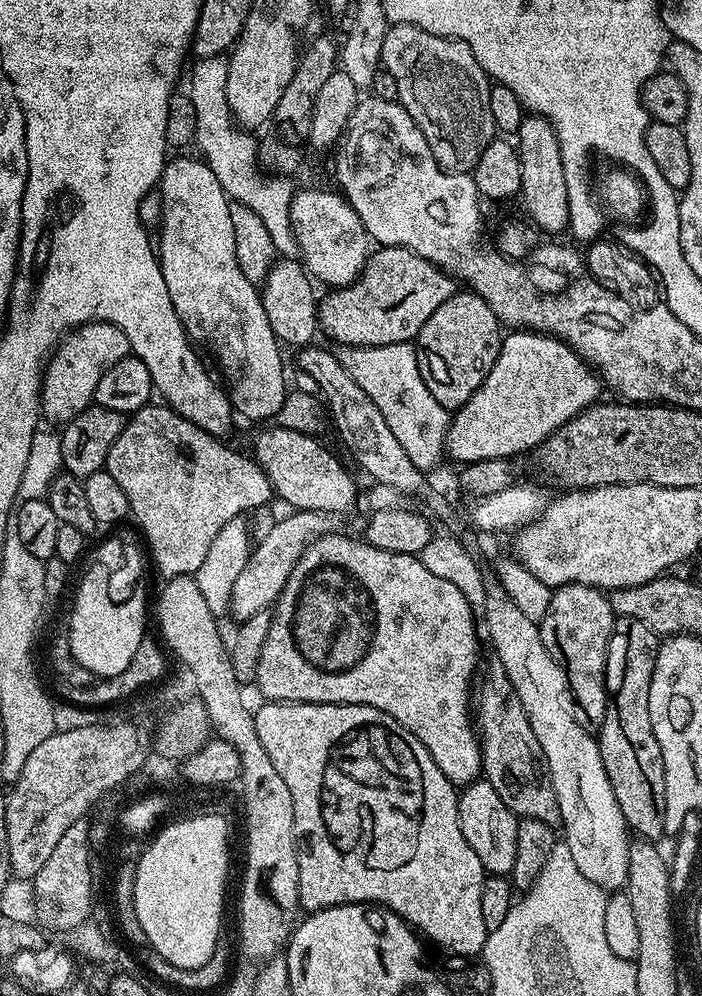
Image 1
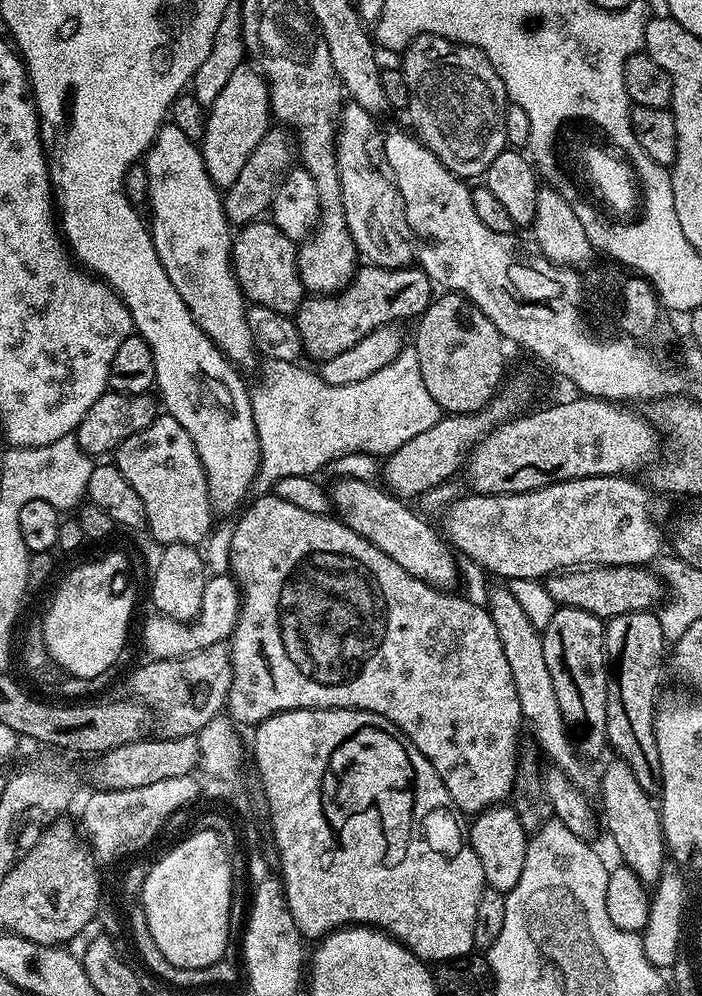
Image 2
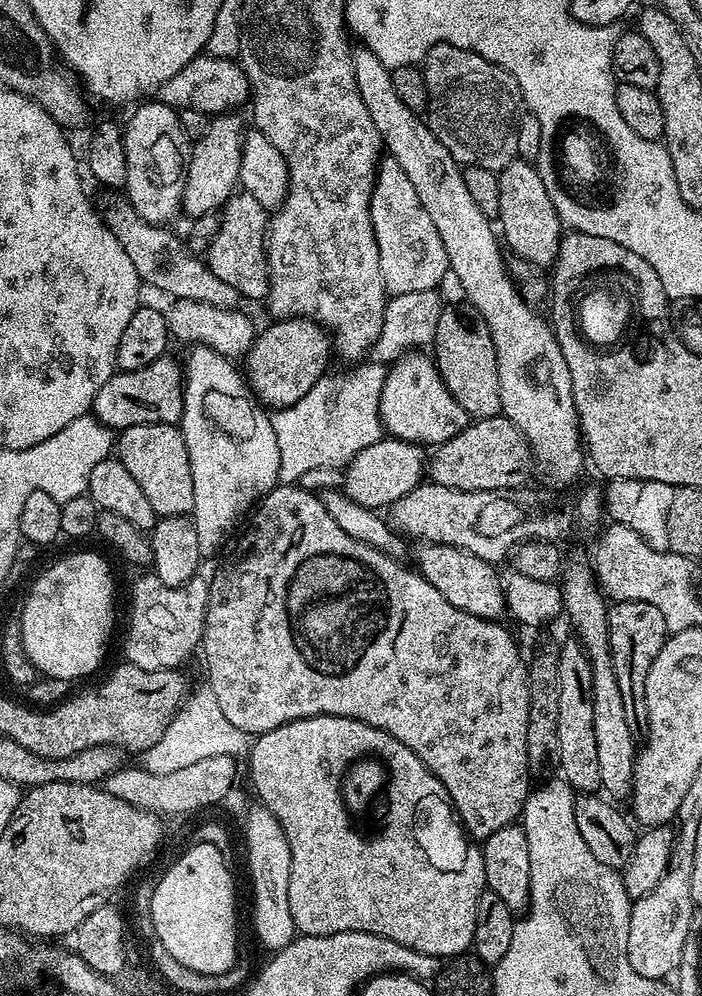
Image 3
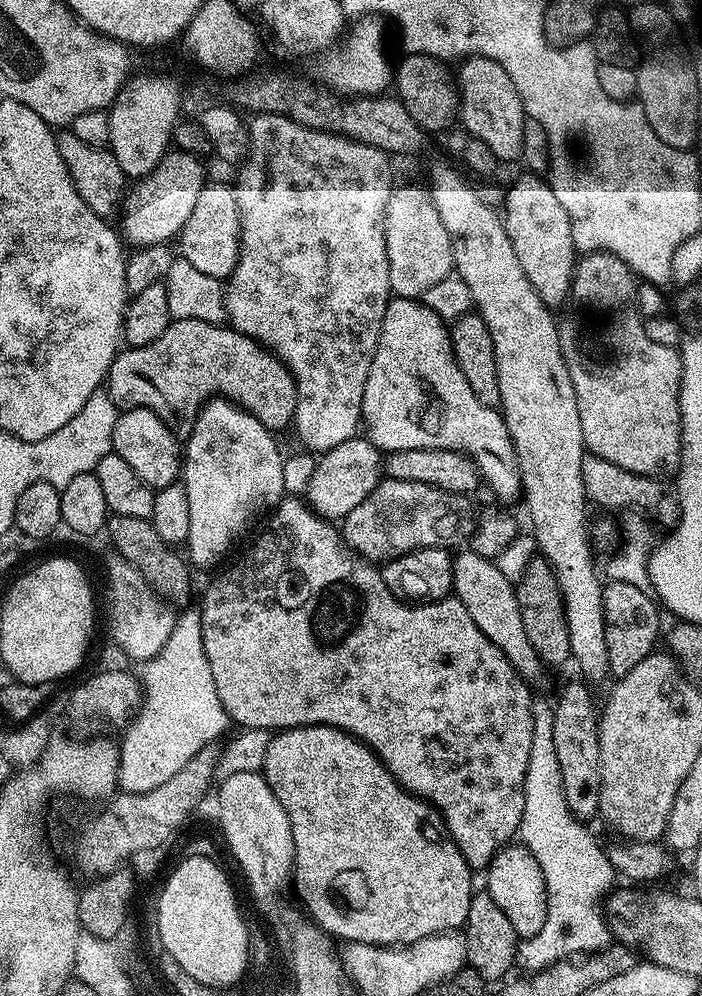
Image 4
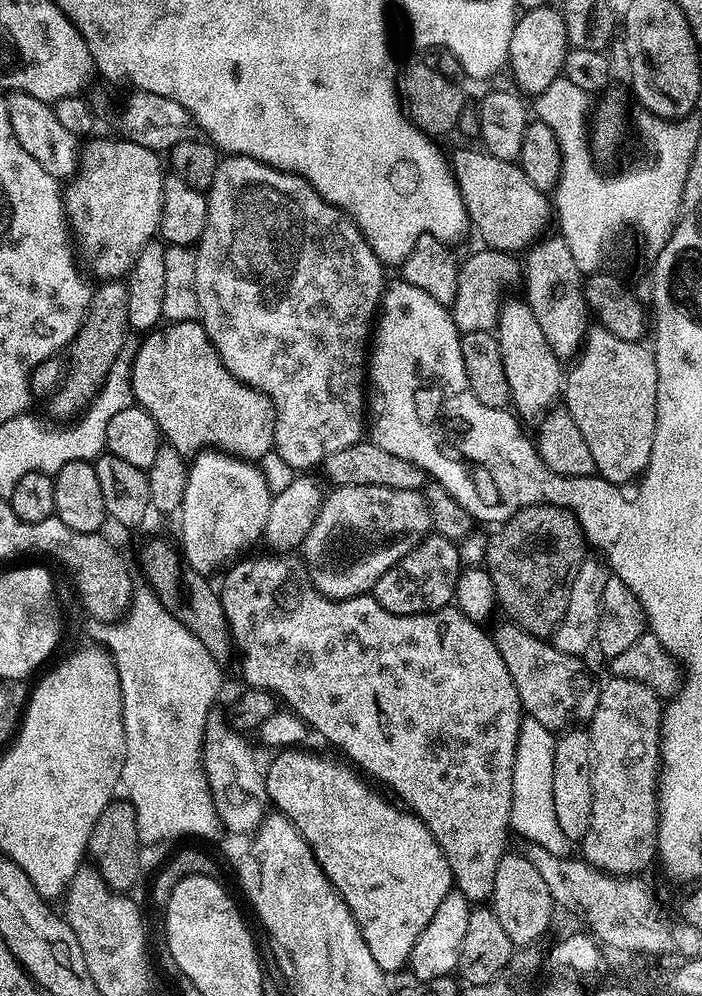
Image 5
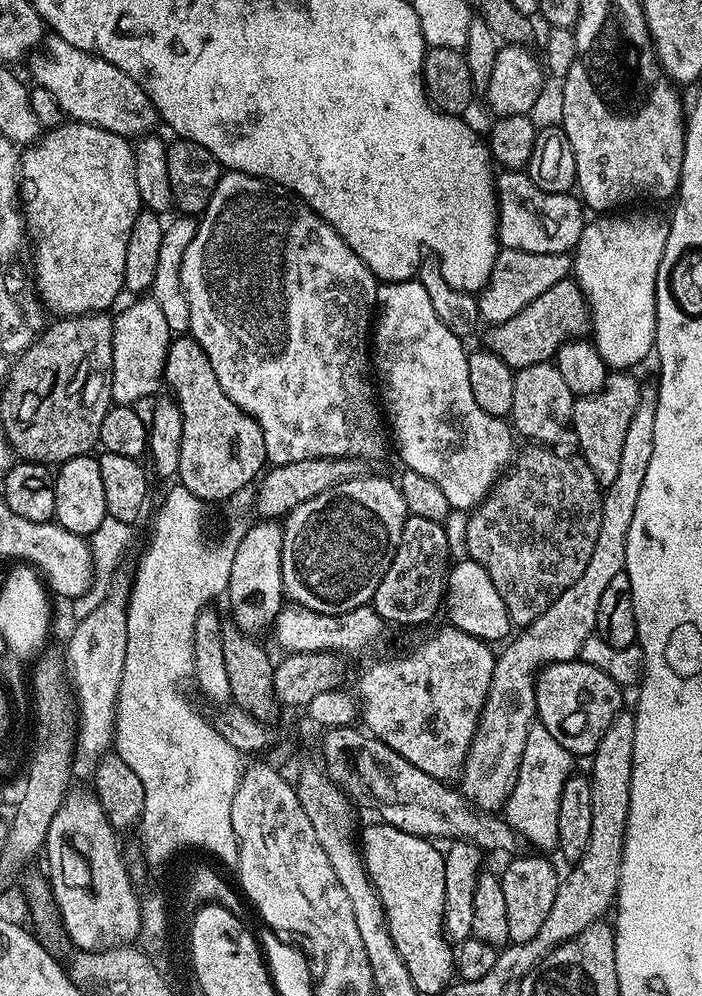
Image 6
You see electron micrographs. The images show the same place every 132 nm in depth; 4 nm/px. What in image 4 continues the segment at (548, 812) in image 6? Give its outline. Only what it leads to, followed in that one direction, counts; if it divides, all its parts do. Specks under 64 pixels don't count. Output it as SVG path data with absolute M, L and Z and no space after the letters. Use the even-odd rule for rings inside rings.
M537 699L532 706L532 721L534 722L534 738L530 738L530 762L526 762L526 782L524 783L524 805L522 806L522 822L520 823L520 831L518 833L519 843L530 850L530 854L534 854L534 858L538 862L538 866L542 870L542 878L546 882L546 922L542 926L542 930L538 934L529 936L519 941L516 949L516 964L519 967L528 968L529 973L539 972L550 967L552 964L559 964L562 960L579 957L581 954L596 954L601 950L609 947L610 941L609 923L606 919L605 909L602 907L602 901L609 895L610 889L613 887L614 873L610 862L608 861L607 851L598 841L592 837L592 832L588 829L589 825L583 820L576 820L574 814L570 814L570 810L566 806L566 798L562 794L562 770L558 767L558 753L554 751L554 718L552 717L553 705L548 704L544 700Z

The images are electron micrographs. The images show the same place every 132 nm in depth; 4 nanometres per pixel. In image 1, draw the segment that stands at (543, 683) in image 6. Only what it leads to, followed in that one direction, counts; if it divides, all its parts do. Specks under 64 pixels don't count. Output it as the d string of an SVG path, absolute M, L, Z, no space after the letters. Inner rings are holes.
M273 426L273 428L268 428L265 432L257 434L254 459L266 474L273 493L277 497L281 496L289 504L287 506L289 509L301 512L326 512L329 514L348 512L355 506L356 500L358 504L356 484L352 481L351 474L344 469L343 462L326 445L319 444L316 439L315 435L306 432L295 432L289 428Z

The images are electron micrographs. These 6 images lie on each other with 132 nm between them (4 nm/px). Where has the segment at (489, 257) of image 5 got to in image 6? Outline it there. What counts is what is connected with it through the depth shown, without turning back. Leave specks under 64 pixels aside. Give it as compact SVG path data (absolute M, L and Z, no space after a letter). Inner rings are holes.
M509 248L499 249L491 268L490 278L477 295L481 319L489 325L506 322L534 298L538 298L560 280L568 278L573 268L573 261L567 253L531 254Z

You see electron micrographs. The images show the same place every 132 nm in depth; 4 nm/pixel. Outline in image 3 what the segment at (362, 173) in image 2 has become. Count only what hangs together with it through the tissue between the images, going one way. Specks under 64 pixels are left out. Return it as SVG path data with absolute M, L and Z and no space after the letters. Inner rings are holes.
M385 155L376 169L376 181L370 198L370 218L374 228L374 238L378 244L378 266L385 293L389 297L394 297L417 293L420 290L439 289L444 275L447 277L450 272L446 246L442 246L442 238L438 238L438 230L434 230L430 214L426 214L422 202L418 202L418 194L414 191L410 178L406 178L402 166L398 166L398 162L394 162L394 158L390 155Z

